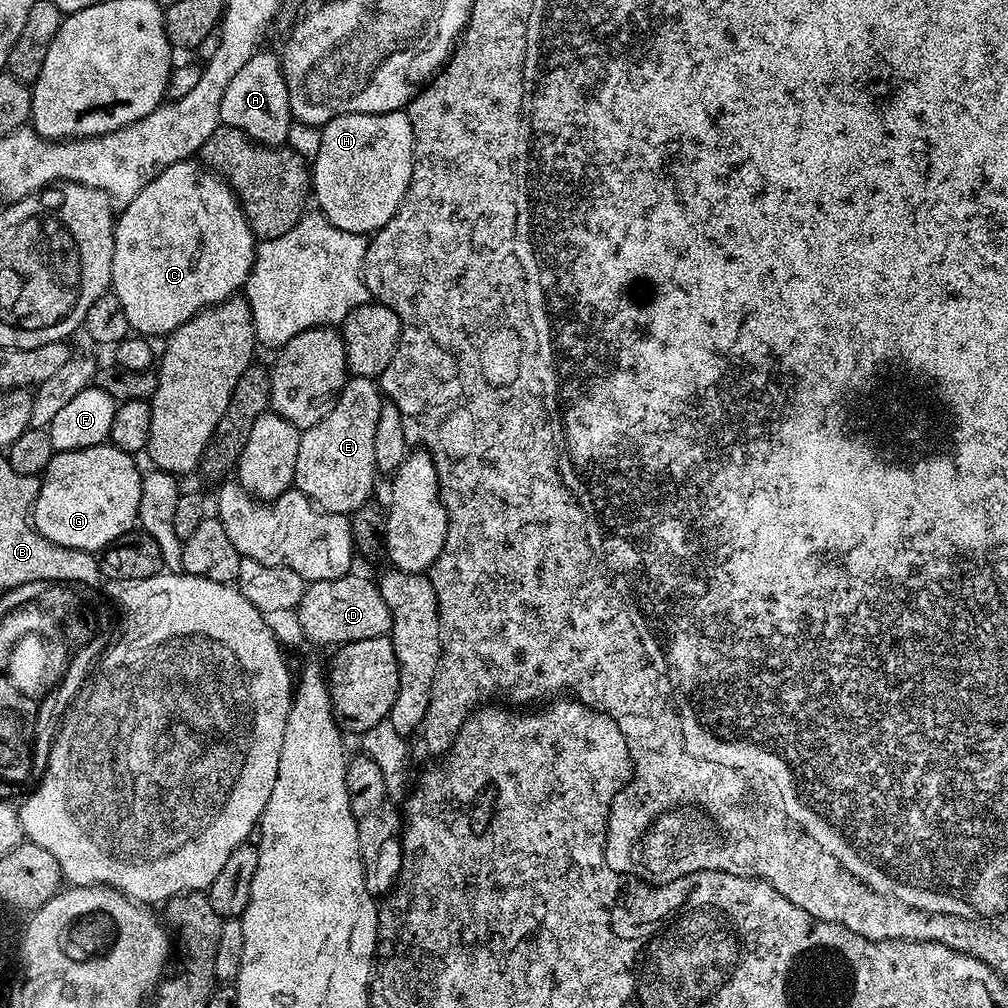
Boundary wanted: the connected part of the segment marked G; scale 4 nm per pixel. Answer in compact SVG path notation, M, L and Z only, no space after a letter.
M111 442L69 452L57 452L48 469L42 474L36 506L30 512L34 527L58 546L77 548L93 554L115 544L121 536L129 535L140 519L143 492L144 477L142 469L136 465L136 460L137 457L133 453L117 448Z

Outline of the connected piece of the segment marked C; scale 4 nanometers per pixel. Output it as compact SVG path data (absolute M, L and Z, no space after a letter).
M199 159L179 160L162 170L130 203L123 205L121 212L115 221L111 291L122 302L128 323L137 333L148 338L167 337L203 308L233 299L239 293L236 291L249 283L257 237L231 184Z

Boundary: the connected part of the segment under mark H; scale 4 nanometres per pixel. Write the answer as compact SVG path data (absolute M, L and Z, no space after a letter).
M407 111L348 112L321 127L319 150L312 162L313 195L321 214L333 226L362 235L374 234L399 210L413 178L416 136Z

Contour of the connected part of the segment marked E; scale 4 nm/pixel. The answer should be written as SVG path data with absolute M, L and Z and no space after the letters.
M352 376L341 390L330 414L326 414L322 422L301 431L294 484L299 491L310 497L313 504L326 512L351 514L373 499L372 487L376 484L376 468L378 469L374 438L378 434L378 422L384 413L385 403L381 385L373 377Z

